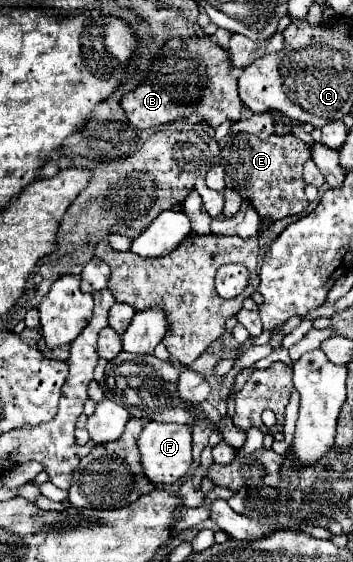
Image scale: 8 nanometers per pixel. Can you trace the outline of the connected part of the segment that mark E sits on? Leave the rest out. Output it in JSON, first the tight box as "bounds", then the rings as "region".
{"bounds":[220,134,310,220],"region":[[[250,134],[228,136],[226,144],[222,146],[220,158],[222,168],[226,168],[226,186],[234,188],[240,194],[248,194],[262,218],[280,220],[286,216],[302,214],[308,208],[302,168],[310,158],[310,152],[308,146],[296,136],[272,134],[266,140],[260,140]]]}

